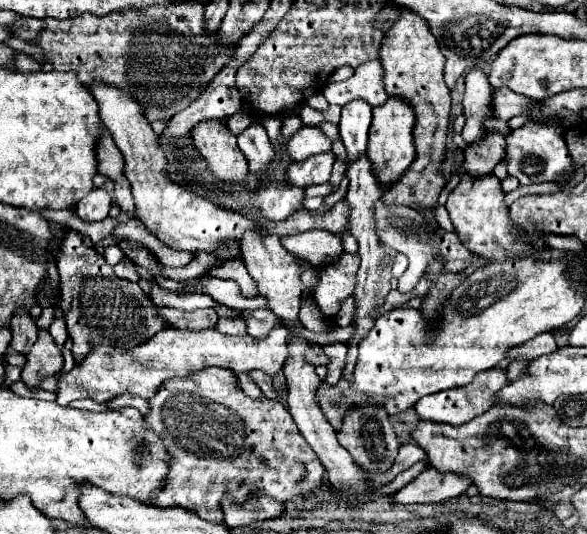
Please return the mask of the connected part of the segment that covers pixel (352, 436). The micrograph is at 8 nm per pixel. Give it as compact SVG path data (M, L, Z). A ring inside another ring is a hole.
M368 407L368 409L360 409L360 411L352 411L348 413L348 417L344 419L344 425L338 433L338 441L340 445L354 457L354 461L370 471L386 471L392 467L396 451L400 447L400 441L396 439L396 433L386 417L386 413L382 411L382 407Z

